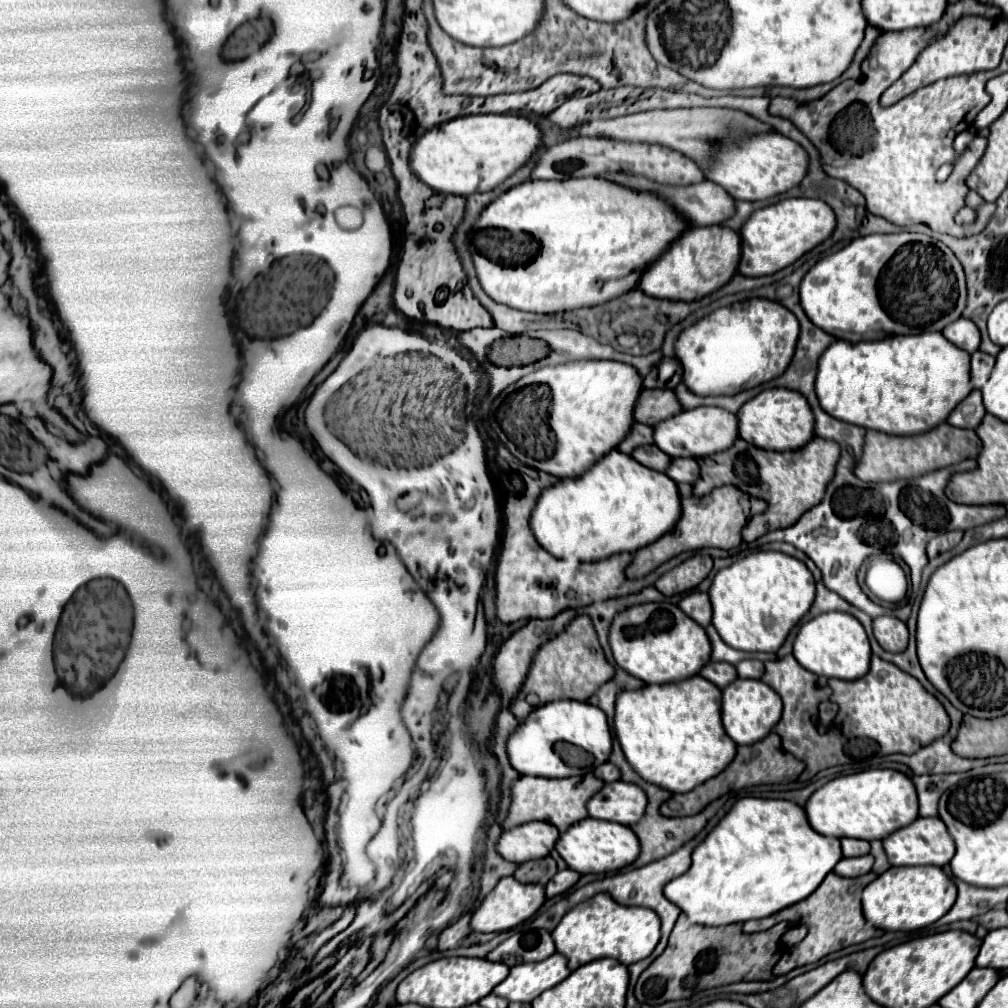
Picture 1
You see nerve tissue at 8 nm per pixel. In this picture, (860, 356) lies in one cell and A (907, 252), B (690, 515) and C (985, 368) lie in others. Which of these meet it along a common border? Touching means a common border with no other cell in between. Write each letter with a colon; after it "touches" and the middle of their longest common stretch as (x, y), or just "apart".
A: touches (888, 336)
B: apart
C: touches (970, 373)

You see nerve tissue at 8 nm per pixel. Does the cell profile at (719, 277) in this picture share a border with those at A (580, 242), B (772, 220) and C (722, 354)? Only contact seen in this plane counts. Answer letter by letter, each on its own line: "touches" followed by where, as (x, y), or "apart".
A: touches (661, 256)
B: touches (740, 250)
C: apart

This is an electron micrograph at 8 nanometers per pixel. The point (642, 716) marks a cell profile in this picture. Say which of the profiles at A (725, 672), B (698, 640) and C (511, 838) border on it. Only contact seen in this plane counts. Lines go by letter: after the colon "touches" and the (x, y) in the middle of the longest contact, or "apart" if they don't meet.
A: touches (710, 681)
B: touches (671, 682)
C: apart

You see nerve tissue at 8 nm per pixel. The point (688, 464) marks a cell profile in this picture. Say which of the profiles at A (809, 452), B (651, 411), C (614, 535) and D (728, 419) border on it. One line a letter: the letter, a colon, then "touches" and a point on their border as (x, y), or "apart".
A: touches (699, 471)
B: apart
C: touches (671, 478)
D: touches (686, 456)

